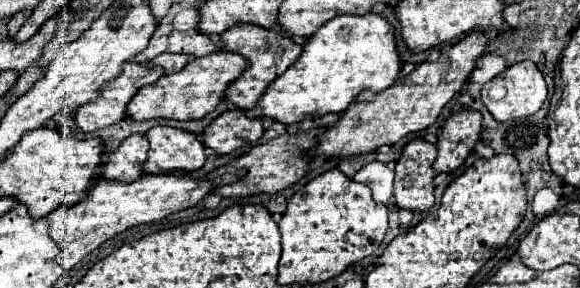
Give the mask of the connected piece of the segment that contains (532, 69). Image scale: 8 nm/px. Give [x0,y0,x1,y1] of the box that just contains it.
[482,60,548,122]

